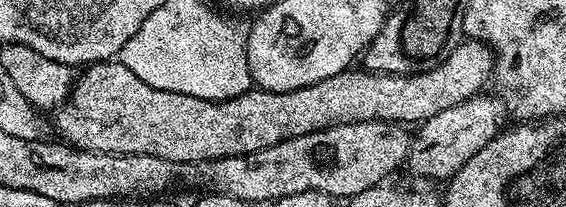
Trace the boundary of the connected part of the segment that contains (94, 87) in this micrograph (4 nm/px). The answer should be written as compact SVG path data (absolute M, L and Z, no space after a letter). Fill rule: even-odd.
M465 40L466 43L460 44L458 47L453 46L447 55L437 65L424 73L413 73L411 75L393 75L385 71L364 71L368 73L352 73L353 71L345 71L334 75L330 79L320 81L316 85L308 85L305 89L292 89L288 93L269 93L259 87L253 87L240 97L235 97L229 101L207 101L206 99L198 99L190 95L178 95L170 91L158 91L154 87L150 87L150 83L142 83L142 79L138 79L138 75L134 75L134 71L130 71L130 67L126 67L119 59L111 61L98 61L83 70L84 73L75 78L72 96L55 110L56 125L60 128L60 133L65 142L71 148L85 149L91 153L145 153L146 155L154 155L158 159L166 159L167 161L217 161L223 157L242 157L245 153L253 153L254 151L262 151L266 147L270 147L274 143L283 141L285 137L297 137L298 135L306 135L313 133L315 129L328 129L331 125L345 125L346 123L354 123L355 121L395 121L397 123L409 123L408 121L416 121L415 123L423 123L429 121L438 111L444 111L448 107L457 106L466 98L477 96L481 89L488 81L491 80L495 70L494 54L488 45L481 41Z

